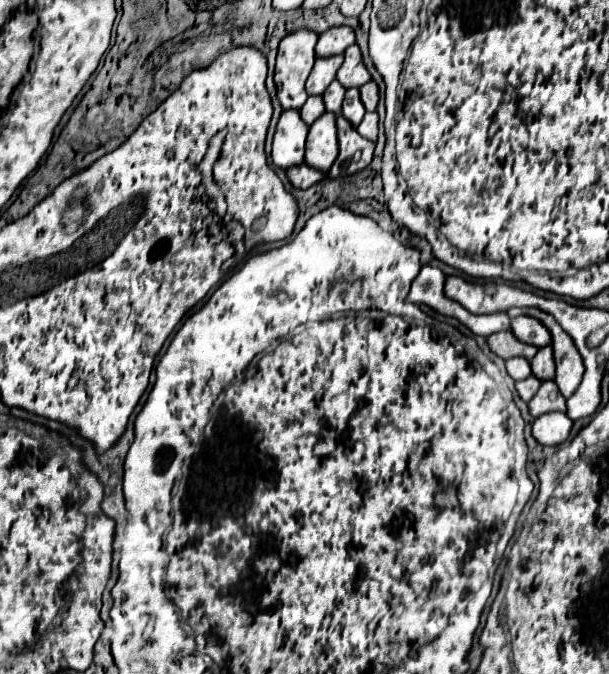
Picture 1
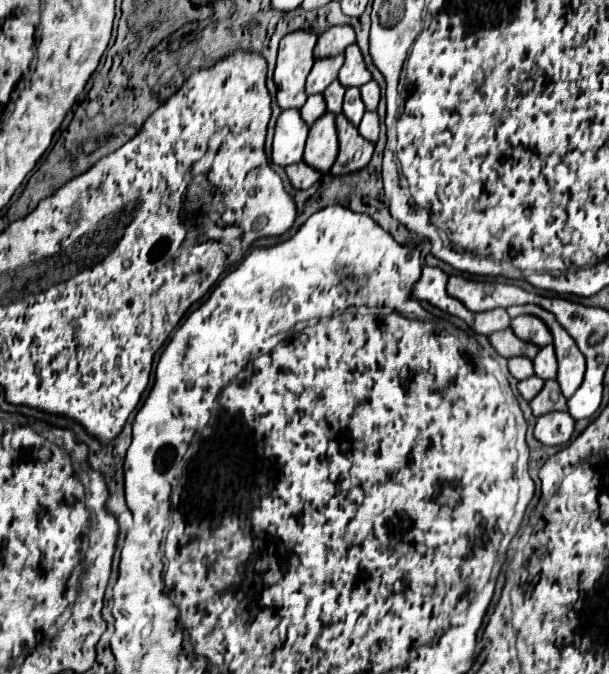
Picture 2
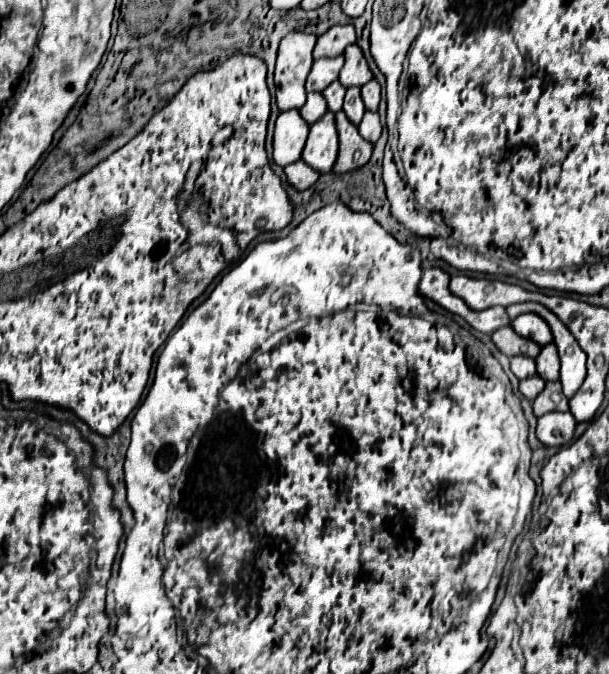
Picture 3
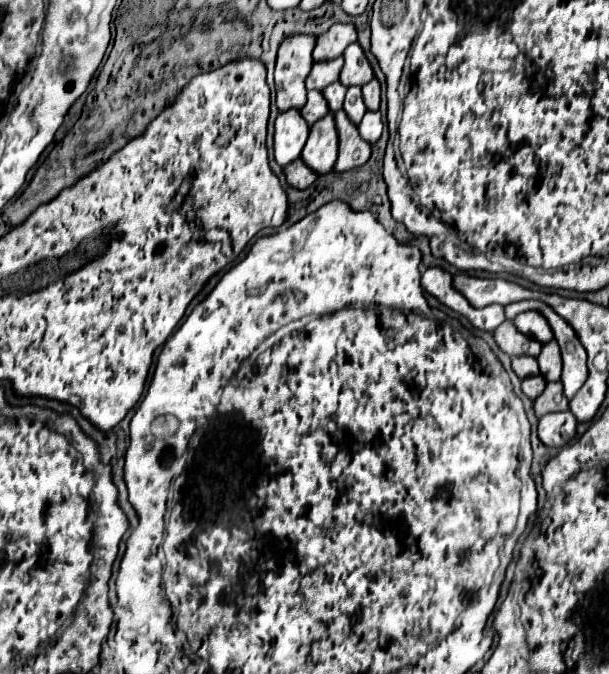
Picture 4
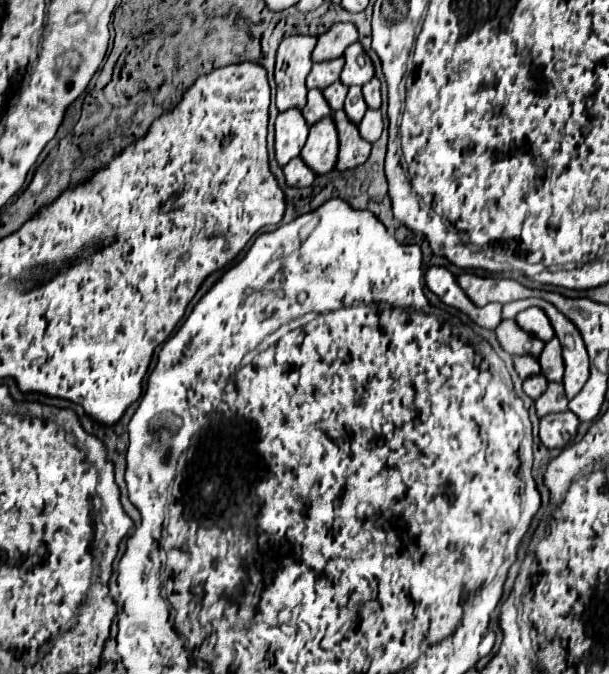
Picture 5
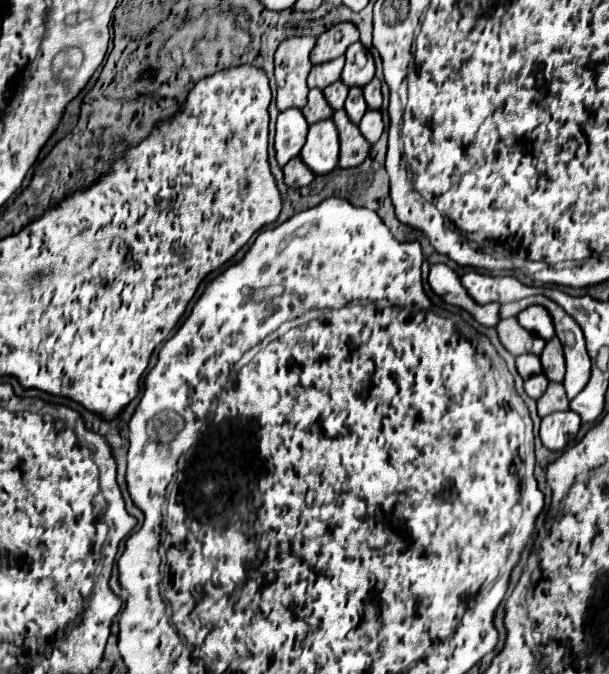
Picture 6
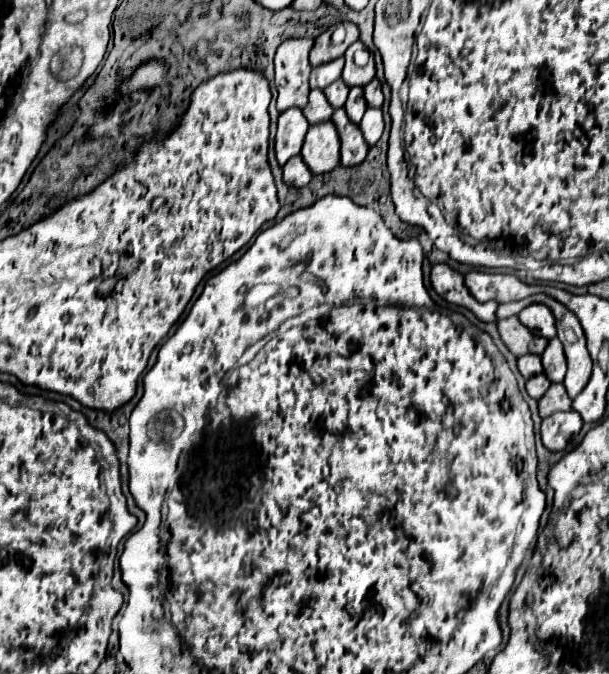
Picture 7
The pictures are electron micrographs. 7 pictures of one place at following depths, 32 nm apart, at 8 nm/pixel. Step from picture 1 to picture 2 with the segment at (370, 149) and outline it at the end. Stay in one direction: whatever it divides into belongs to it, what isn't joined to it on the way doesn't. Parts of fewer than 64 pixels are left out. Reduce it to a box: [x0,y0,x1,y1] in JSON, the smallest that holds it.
[330,114,374,176]

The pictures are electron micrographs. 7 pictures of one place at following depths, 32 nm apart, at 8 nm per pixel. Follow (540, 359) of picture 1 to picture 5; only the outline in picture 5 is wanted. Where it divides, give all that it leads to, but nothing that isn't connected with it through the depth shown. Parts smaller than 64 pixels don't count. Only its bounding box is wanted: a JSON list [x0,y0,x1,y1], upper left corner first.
[538,338,564,382]

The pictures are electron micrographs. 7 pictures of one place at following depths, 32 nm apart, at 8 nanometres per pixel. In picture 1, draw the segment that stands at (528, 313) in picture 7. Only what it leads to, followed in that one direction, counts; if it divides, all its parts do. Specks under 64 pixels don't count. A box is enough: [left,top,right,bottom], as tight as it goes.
[510,316,552,348]

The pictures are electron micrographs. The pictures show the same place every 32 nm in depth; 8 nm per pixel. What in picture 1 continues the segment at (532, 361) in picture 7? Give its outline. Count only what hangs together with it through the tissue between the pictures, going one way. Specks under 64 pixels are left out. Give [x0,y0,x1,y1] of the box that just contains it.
[506,358,532,380]

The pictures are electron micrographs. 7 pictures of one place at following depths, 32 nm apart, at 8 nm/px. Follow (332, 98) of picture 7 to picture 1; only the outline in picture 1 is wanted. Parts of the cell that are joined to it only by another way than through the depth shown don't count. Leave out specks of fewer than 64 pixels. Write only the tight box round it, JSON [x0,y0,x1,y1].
[322,80,346,114]

